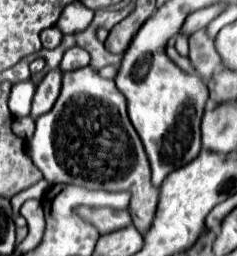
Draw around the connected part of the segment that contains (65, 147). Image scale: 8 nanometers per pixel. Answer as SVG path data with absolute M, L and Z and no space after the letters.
M82 67L76 71L64 73L62 91L60 91L60 97L56 99L54 107L36 119L36 131L32 135L30 153L34 157L34 165L42 171L44 179L50 185L52 183L72 183L72 185L80 185L86 189L128 191L132 195L130 205L128 205L132 225L140 233L144 233L150 227L152 215L156 211L158 189L150 183L148 157L144 153L138 133L134 131L134 127L128 119L124 95L116 89L114 81L100 77L92 67Z

